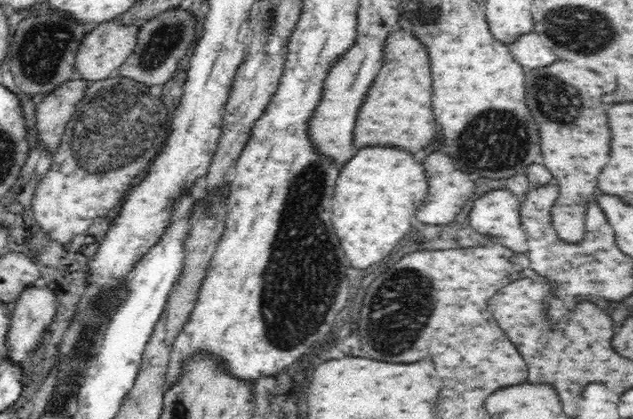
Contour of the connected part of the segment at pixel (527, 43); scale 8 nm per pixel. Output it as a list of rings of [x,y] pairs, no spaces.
[[[529,32],[517,40],[517,44],[511,44],[509,50],[513,52],[513,58],[527,68],[541,68],[549,66],[557,60],[557,56],[543,44],[541,36],[535,32]]]

